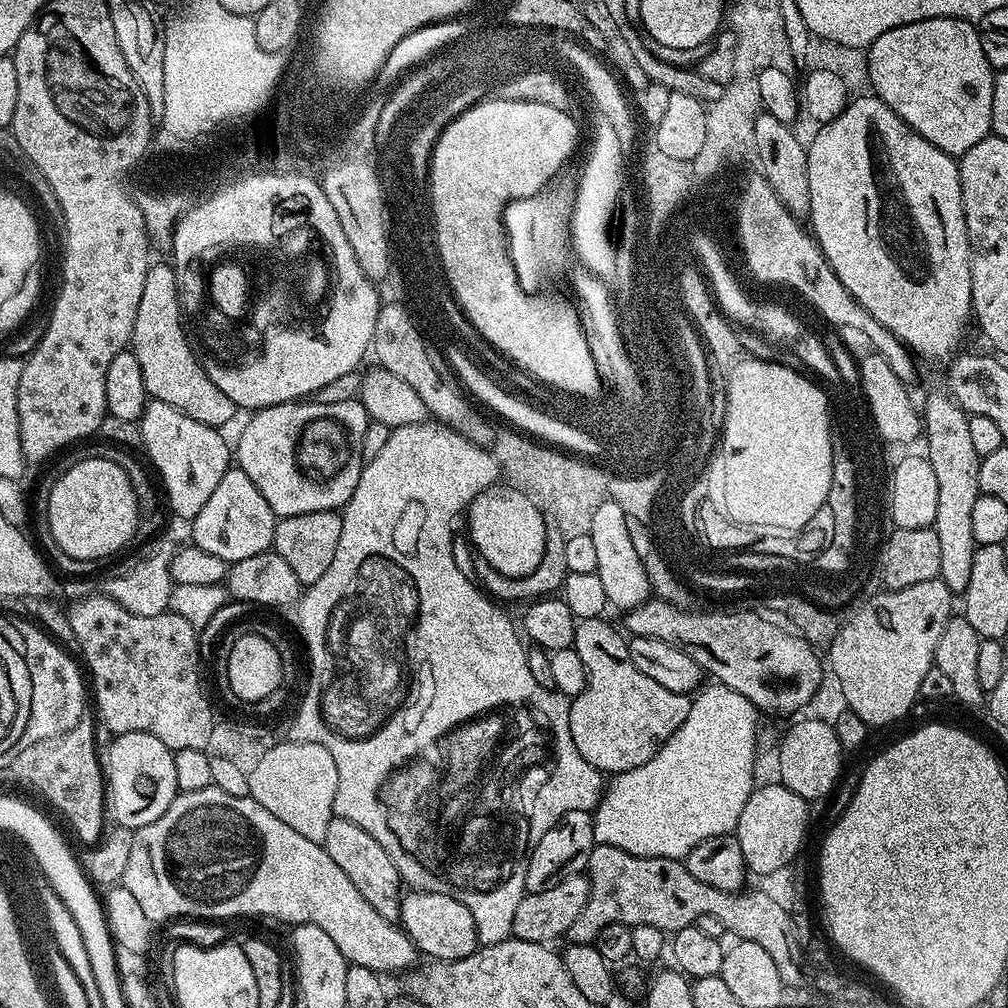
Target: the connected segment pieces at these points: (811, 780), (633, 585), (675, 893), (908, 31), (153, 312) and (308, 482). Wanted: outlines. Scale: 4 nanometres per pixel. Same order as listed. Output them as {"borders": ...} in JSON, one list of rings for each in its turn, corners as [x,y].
{"borders":[[[[800,720],[780,740],[779,783],[784,784],[803,800],[815,802],[832,792],[836,779],[840,776],[840,756],[842,749],[836,729],[824,720]]],[[[612,498],[602,501],[594,510],[590,531],[598,554],[598,566],[595,573],[602,578],[602,587],[606,590],[609,605],[613,609],[616,607],[624,608],[623,610],[639,607],[650,596],[648,592],[650,572],[649,569],[644,568],[637,551],[634,550],[633,543],[630,542],[622,506],[616,504]]],[[[597,844],[592,849],[586,875],[590,894],[582,914],[578,914],[568,931],[567,939],[571,943],[593,943],[602,928],[612,923],[627,924],[632,928],[658,926],[671,934],[679,928],[693,927],[702,914],[714,914],[725,930],[736,935],[737,941],[749,940],[762,946],[762,950],[774,958],[774,966],[784,968],[788,976],[796,976],[796,972],[792,972],[792,956],[788,956],[789,943],[794,939],[788,934],[788,926],[794,922],[794,916],[784,909],[787,907],[781,901],[767,897],[761,890],[723,892],[714,886],[706,886],[706,882],[698,882],[679,859],[635,856],[609,844]]],[[[935,16],[886,30],[867,49],[871,91],[902,122],[926,138],[947,156],[959,158],[992,132],[992,82],[994,69],[988,63],[977,25],[956,16]]],[[[171,263],[156,264],[149,267],[146,274],[146,282],[142,286],[142,302],[138,302],[138,314],[134,318],[134,330],[130,341],[130,351],[138,358],[138,366],[142,366],[142,382],[146,382],[146,390],[149,397],[158,402],[166,402],[166,406],[174,406],[182,414],[194,418],[194,422],[202,422],[211,428],[223,429],[238,415],[238,409],[226,394],[206,374],[206,370],[200,365],[199,358],[190,343],[190,337],[186,331],[185,321],[180,321],[180,296],[182,300],[182,288],[178,285],[176,269]]],[[[359,399],[333,404],[275,404],[249,416],[240,441],[234,444],[234,460],[246,478],[258,486],[276,517],[343,509],[366,463],[362,442],[370,421]]]]}

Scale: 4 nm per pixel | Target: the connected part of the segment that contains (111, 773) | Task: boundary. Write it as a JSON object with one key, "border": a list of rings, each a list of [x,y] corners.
{"border":[[[127,732],[113,739],[108,753],[102,756],[102,771],[104,773],[104,803],[109,817],[112,816],[117,825],[122,828],[145,828],[150,822],[162,818],[178,795],[176,779],[174,778],[174,753],[158,738],[141,732]]]}

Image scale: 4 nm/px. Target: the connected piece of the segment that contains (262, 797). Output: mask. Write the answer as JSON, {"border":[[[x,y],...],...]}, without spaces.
{"border":[[[287,740],[265,749],[256,769],[248,775],[248,790],[252,799],[315,844],[324,842],[326,827],[334,818],[332,808],[337,788],[338,768],[334,758],[330,750],[317,743]]]}

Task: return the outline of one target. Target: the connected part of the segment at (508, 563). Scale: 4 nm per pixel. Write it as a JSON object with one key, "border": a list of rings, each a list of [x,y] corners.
{"border":[[[493,486],[479,492],[468,505],[467,516],[471,547],[495,570],[520,577],[530,575],[542,561],[549,525],[534,500],[518,487]]]}

